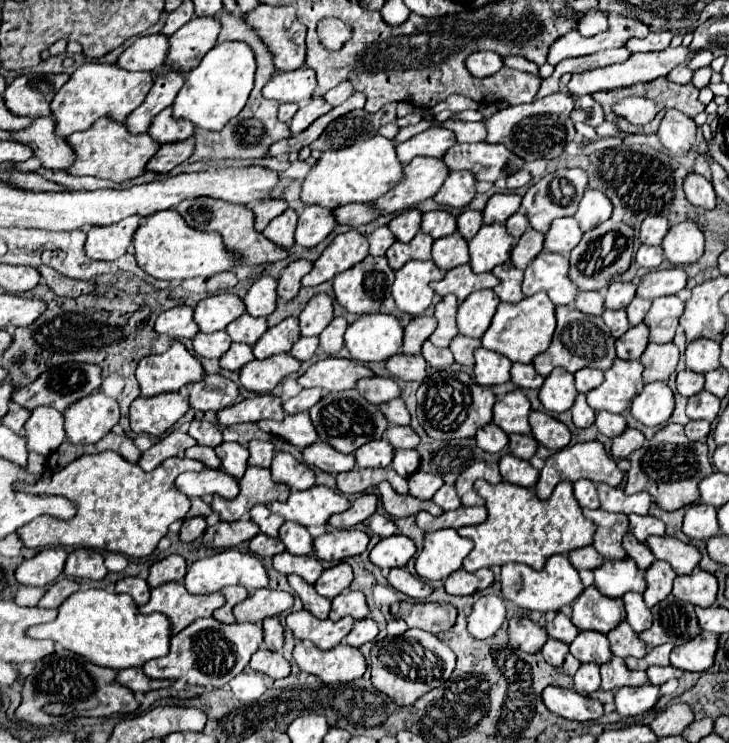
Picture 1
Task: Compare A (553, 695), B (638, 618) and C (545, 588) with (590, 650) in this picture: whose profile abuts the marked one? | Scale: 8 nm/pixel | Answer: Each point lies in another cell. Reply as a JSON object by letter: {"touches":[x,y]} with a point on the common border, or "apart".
{"A":"apart","B":"apart","C":"apart"}

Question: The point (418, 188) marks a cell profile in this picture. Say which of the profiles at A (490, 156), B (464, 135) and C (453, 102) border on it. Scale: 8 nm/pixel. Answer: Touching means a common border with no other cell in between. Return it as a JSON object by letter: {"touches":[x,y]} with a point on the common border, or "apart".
{"A":{"touches":[446,164]},"B":"apart","C":"apart"}

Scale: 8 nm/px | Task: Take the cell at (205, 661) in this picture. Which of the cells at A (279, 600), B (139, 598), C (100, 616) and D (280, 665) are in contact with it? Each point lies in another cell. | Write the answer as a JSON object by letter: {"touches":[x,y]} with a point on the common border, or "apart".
{"A":{"touches":[249,622]},"B":"apart","C":{"touches":[159,656]},"D":{"touches":[253,654]}}

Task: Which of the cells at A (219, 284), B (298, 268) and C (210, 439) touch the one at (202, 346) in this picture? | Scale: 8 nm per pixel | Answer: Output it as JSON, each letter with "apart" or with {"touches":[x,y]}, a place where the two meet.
{"A":"apart","B":"apart","C":"apart"}

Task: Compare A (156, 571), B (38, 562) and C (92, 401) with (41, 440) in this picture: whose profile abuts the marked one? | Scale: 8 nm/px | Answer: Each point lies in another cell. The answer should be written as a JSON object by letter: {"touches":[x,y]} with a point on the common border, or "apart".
{"A":"apart","B":"apart","C":{"touches":[63,426]}}

